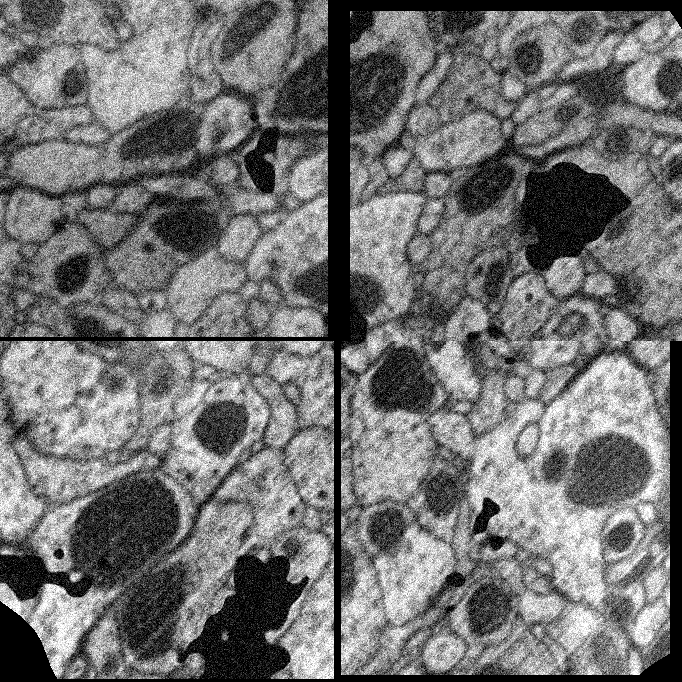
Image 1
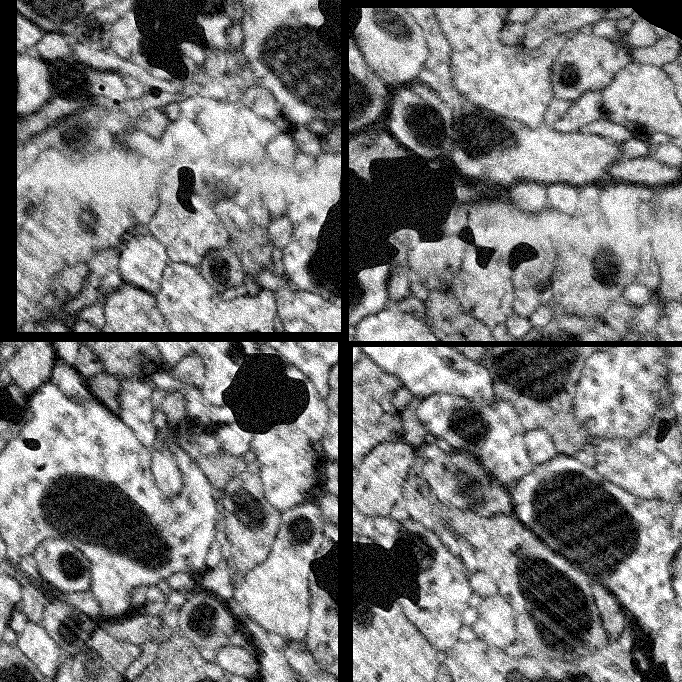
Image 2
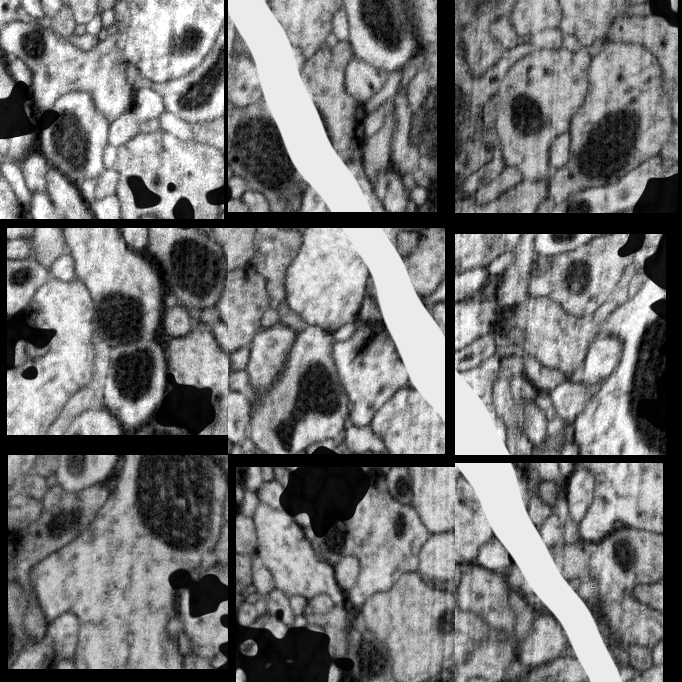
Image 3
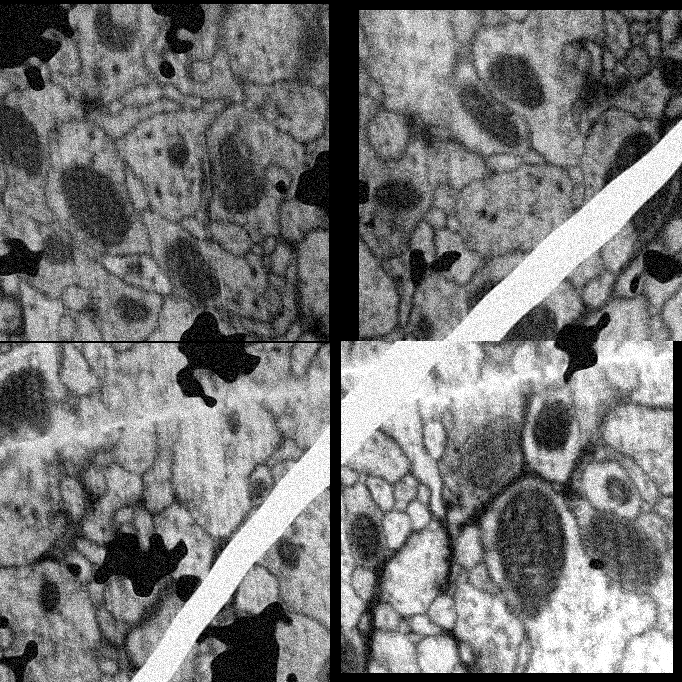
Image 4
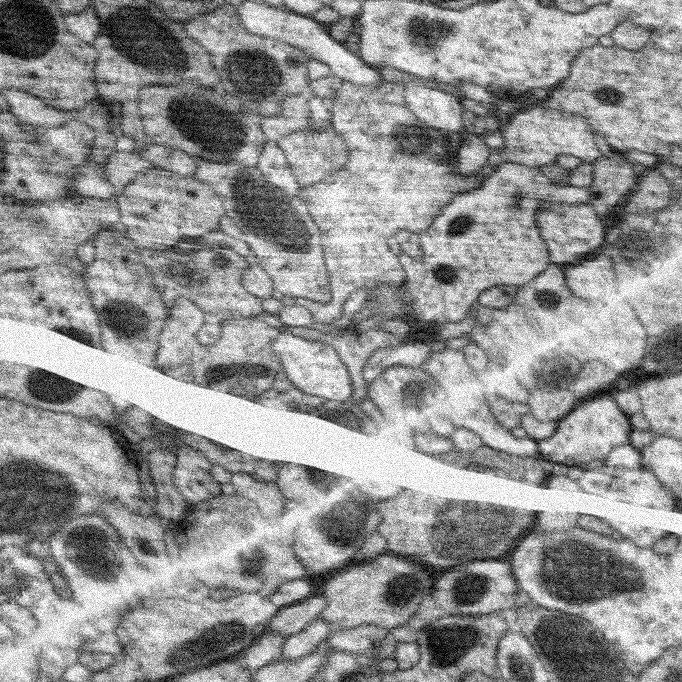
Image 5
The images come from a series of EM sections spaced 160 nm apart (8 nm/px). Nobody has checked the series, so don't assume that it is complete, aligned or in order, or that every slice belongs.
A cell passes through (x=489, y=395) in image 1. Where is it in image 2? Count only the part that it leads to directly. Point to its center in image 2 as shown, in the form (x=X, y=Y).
(x=199, y=443)

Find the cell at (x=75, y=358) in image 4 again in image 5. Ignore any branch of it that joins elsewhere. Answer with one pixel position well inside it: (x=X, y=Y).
(x=300, y=30)

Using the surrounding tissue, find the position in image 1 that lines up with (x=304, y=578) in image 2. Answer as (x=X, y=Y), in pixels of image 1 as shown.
(x=386, y=567)

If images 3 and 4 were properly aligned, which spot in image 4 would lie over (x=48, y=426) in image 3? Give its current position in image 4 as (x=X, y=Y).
(x=638, y=459)

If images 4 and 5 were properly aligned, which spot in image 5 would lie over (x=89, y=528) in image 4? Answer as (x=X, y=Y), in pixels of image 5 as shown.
(x=535, y=131)

